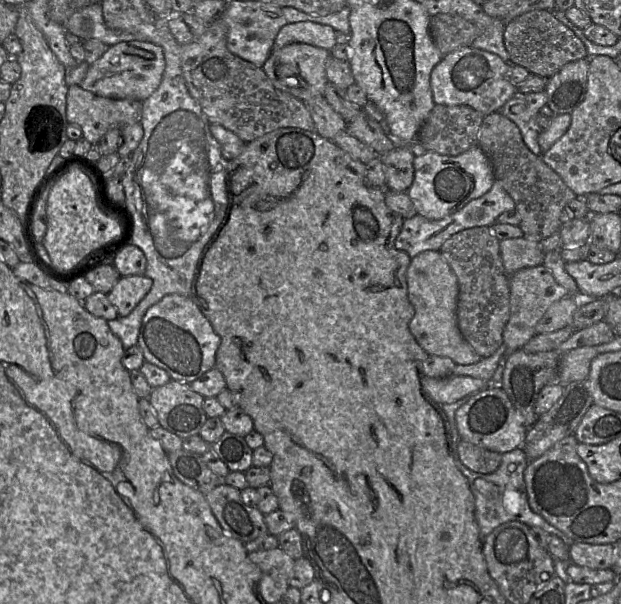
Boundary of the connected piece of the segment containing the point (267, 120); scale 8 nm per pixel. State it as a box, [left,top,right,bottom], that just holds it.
[180,18,315,143]

